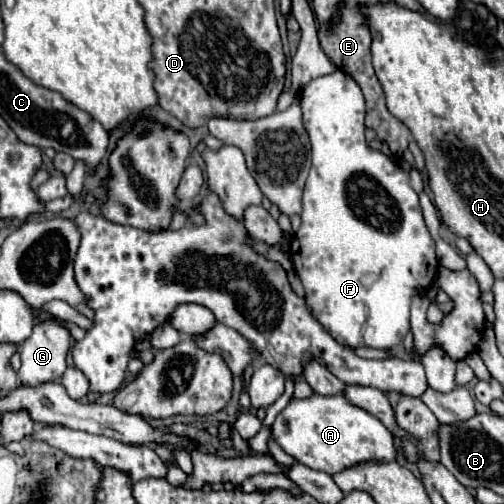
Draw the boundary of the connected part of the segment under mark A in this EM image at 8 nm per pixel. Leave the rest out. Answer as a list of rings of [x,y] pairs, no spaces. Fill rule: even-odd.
[[[343,395],[291,399],[273,423],[275,441],[303,465],[335,475],[357,463],[395,461],[397,447],[389,429],[371,413],[351,405]]]

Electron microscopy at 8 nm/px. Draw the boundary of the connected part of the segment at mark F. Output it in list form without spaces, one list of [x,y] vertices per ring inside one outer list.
[[[335,71],[333,75],[325,75],[319,79],[313,79],[309,83],[309,87],[305,87],[301,91],[301,109],[303,109],[303,121],[305,121],[305,129],[311,141],[311,171],[303,189],[303,211],[301,211],[301,227],[299,231],[293,235],[291,239],[291,247],[289,247],[289,255],[293,259],[295,271],[301,277],[301,283],[305,285],[305,299],[307,305],[311,307],[311,313],[315,315],[315,319],[325,327],[325,331],[329,331],[329,335],[339,341],[341,345],[349,345],[349,347],[375,347],[375,349],[391,349],[395,345],[399,345],[403,341],[403,337],[409,333],[409,305],[411,299],[421,293],[425,287],[431,287],[435,281],[435,273],[439,267],[437,255],[435,255],[435,243],[425,227],[423,215],[421,215],[421,205],[419,205],[419,197],[417,193],[411,189],[409,185],[409,177],[407,173],[387,155],[383,155],[381,151],[373,151],[367,141],[365,141],[365,97],[361,95],[361,89],[357,87],[357,83],[345,75],[343,71]]]

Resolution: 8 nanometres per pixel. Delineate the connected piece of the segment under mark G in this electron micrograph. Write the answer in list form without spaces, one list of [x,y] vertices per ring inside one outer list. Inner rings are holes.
[[[53,321],[35,325],[33,329],[35,329],[33,335],[21,345],[21,367],[17,371],[17,375],[25,387],[37,387],[37,385],[43,385],[49,381],[59,381],[63,371],[67,369],[65,357],[69,353],[69,341],[71,341],[69,331]]]

